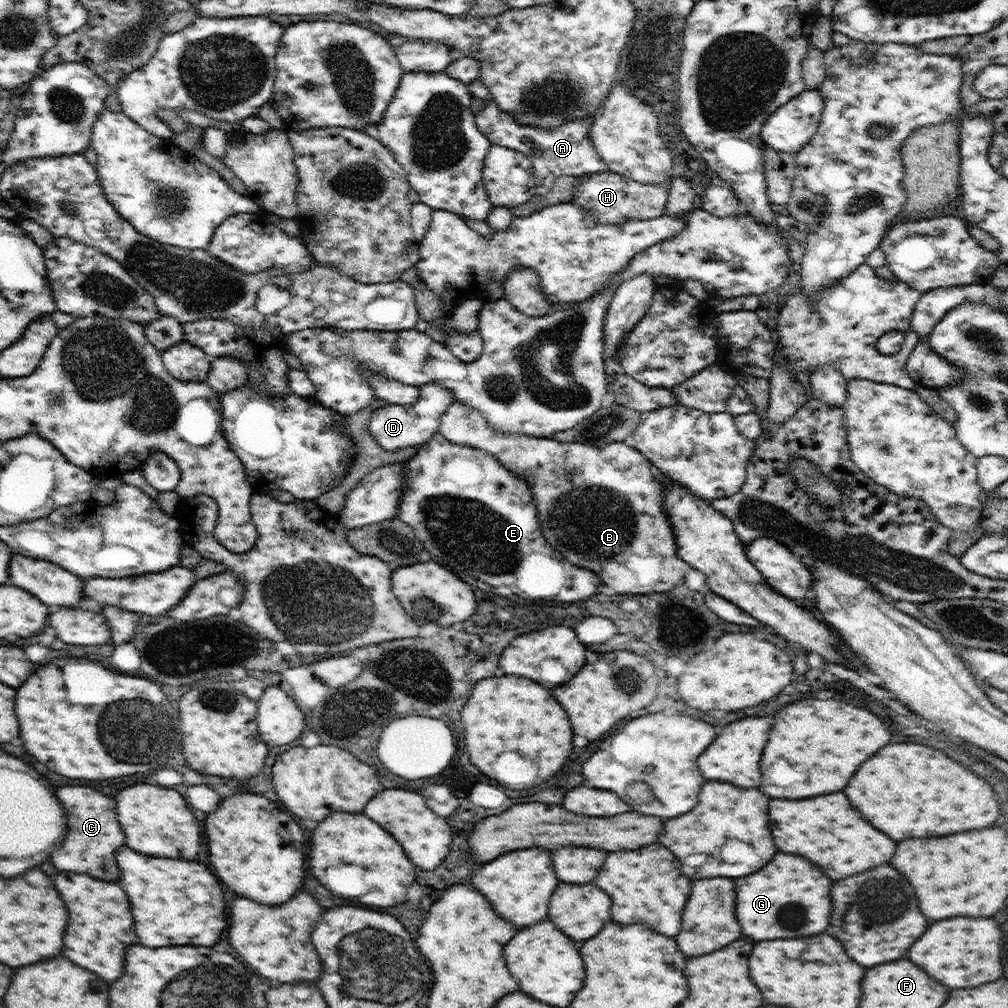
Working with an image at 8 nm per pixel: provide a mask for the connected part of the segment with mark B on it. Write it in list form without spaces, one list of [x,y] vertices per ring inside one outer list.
[[[457,400],[443,414],[439,433],[454,444],[490,453],[510,472],[523,476],[533,492],[539,527],[546,542],[572,564],[595,572],[602,584],[613,588],[616,594],[644,595],[646,592],[671,591],[684,580],[688,567],[692,567],[677,555],[674,533],[663,509],[661,479],[651,462],[624,441],[597,448],[582,443],[558,442],[550,437],[497,432],[479,410]]]

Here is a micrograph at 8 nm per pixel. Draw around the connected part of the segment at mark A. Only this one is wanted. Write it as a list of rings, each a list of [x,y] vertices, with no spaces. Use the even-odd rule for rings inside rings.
[[[479,78],[469,83],[468,87],[473,96],[485,102],[485,107],[475,114],[475,123],[480,132],[484,133],[484,136],[491,144],[511,148],[528,156],[533,164],[534,180],[536,180],[536,192],[538,195],[548,193],[554,186],[558,176],[580,177],[600,172],[609,172],[609,168],[592,146],[592,141],[589,137],[590,125],[592,124],[594,114],[582,120],[571,120],[558,128],[551,128],[550,130],[536,126],[523,126],[523,124],[518,124],[511,114],[502,112],[496,106],[493,106],[493,96]]]

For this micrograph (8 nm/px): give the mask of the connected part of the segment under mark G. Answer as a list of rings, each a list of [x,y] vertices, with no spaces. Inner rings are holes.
[[[778,852],[762,872],[736,880],[736,914],[742,932],[754,940],[776,940],[776,938],[800,938],[826,932],[830,924],[832,898],[830,878],[824,876],[816,864],[802,856]]]

